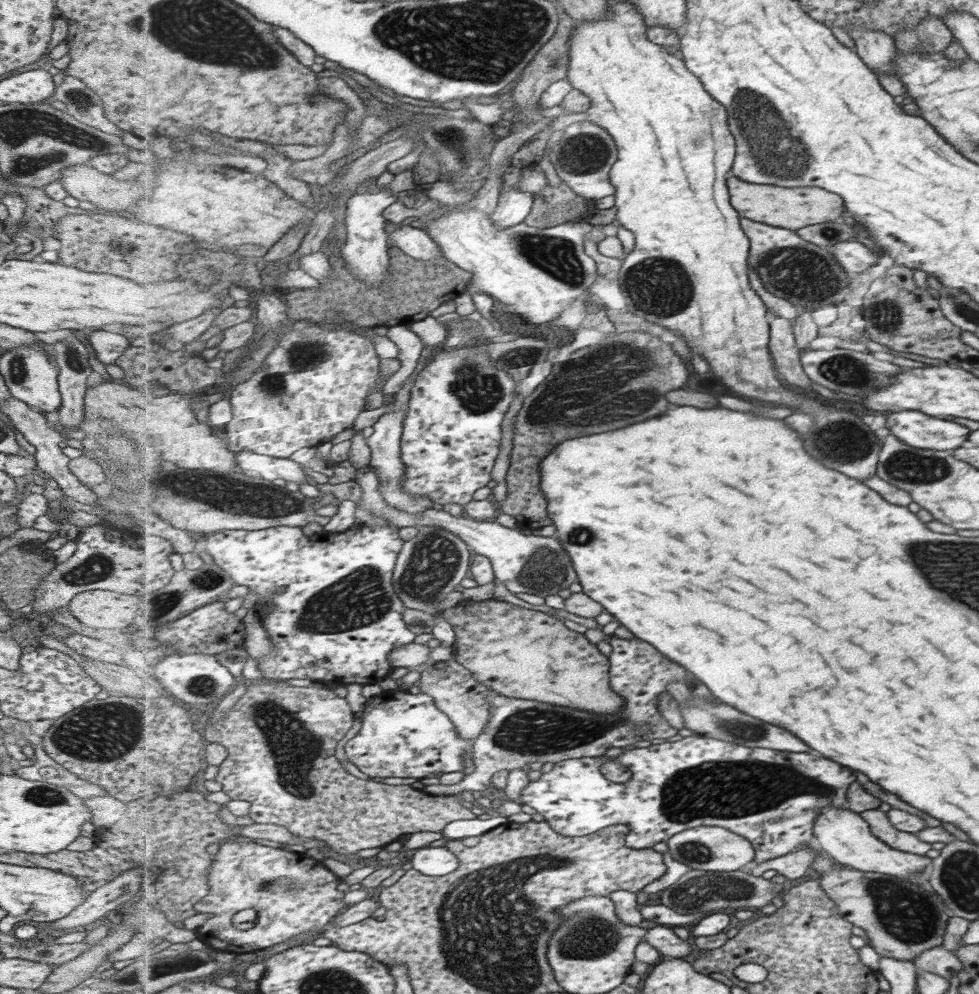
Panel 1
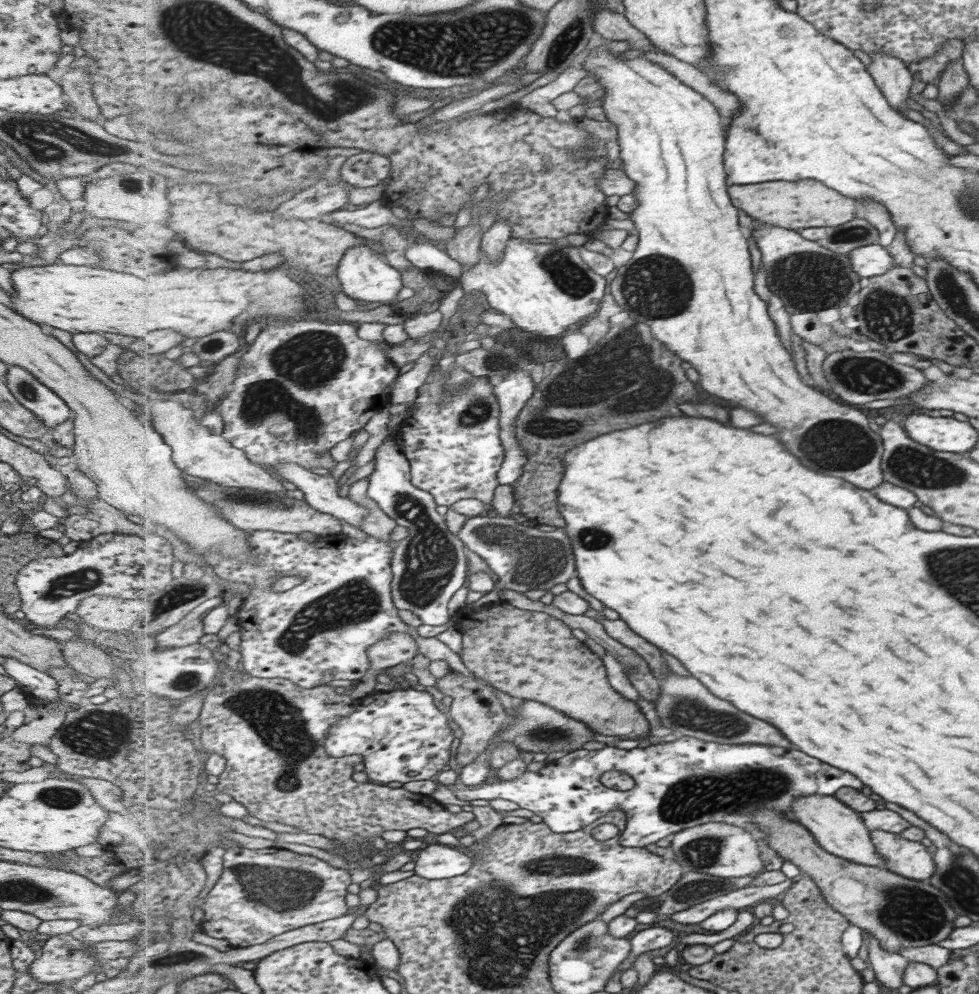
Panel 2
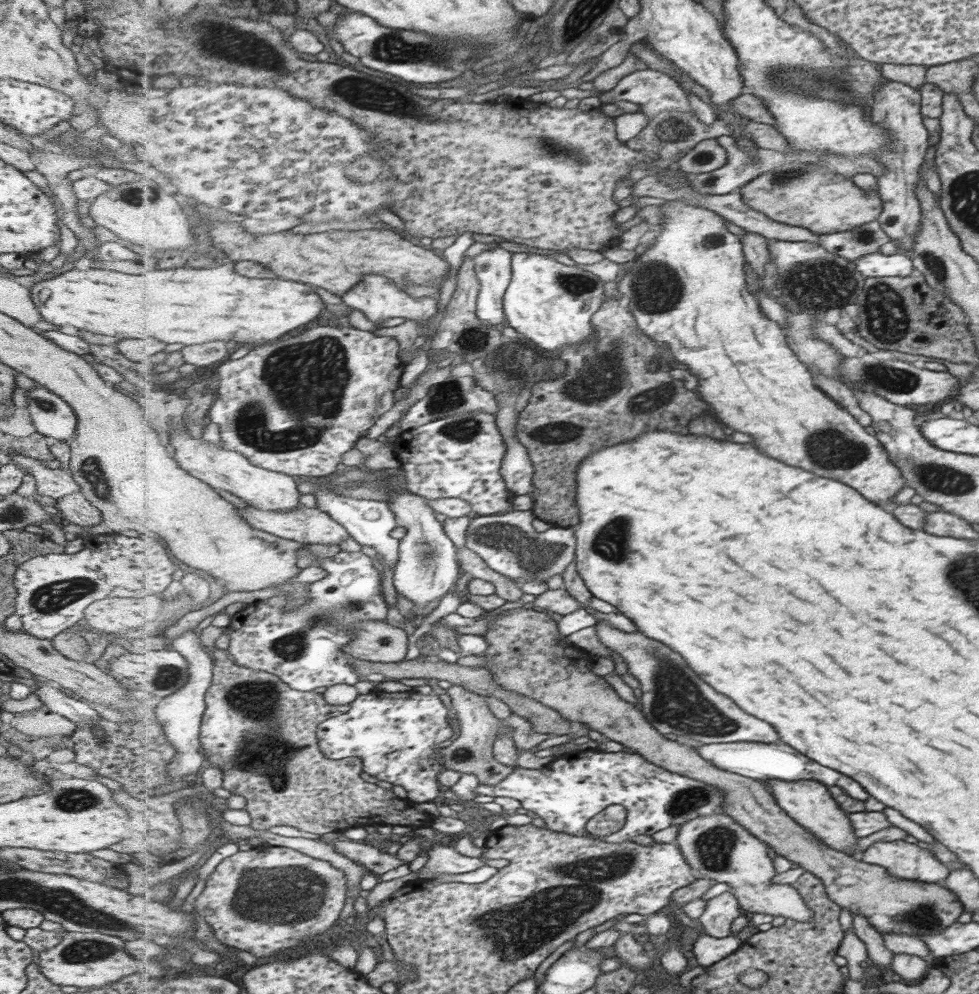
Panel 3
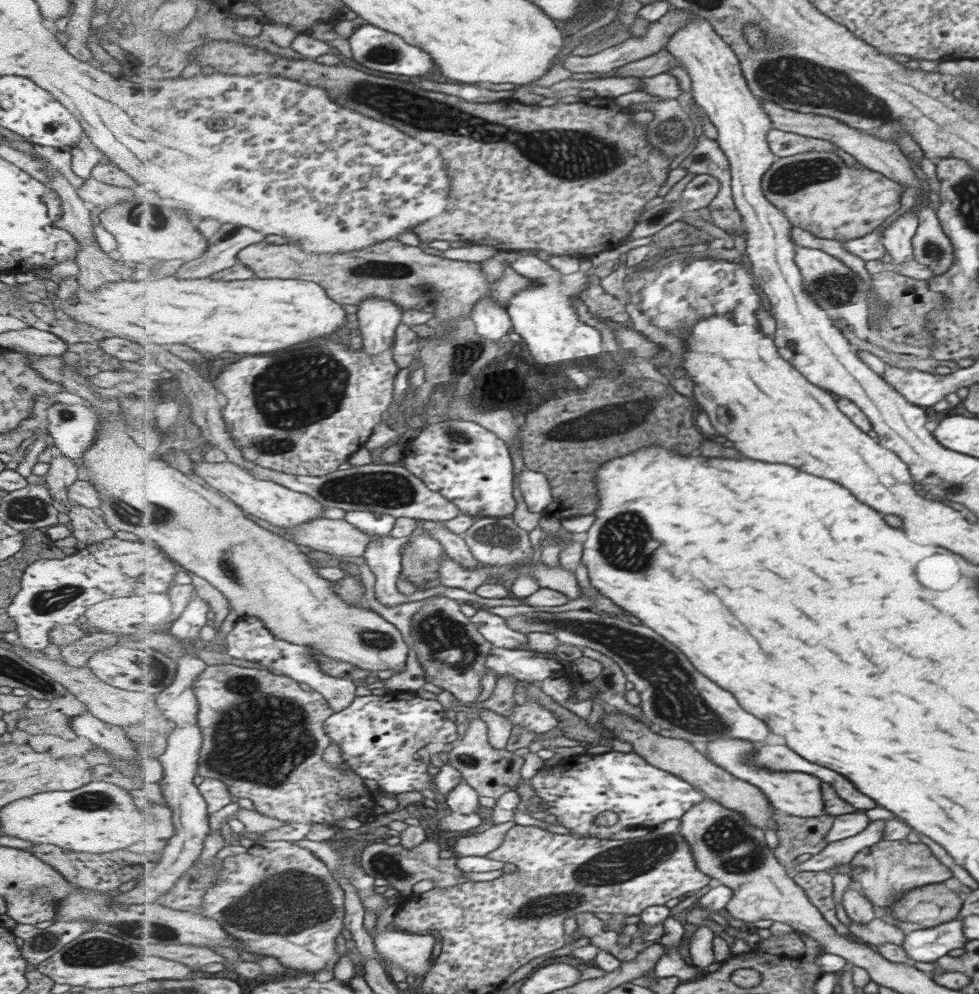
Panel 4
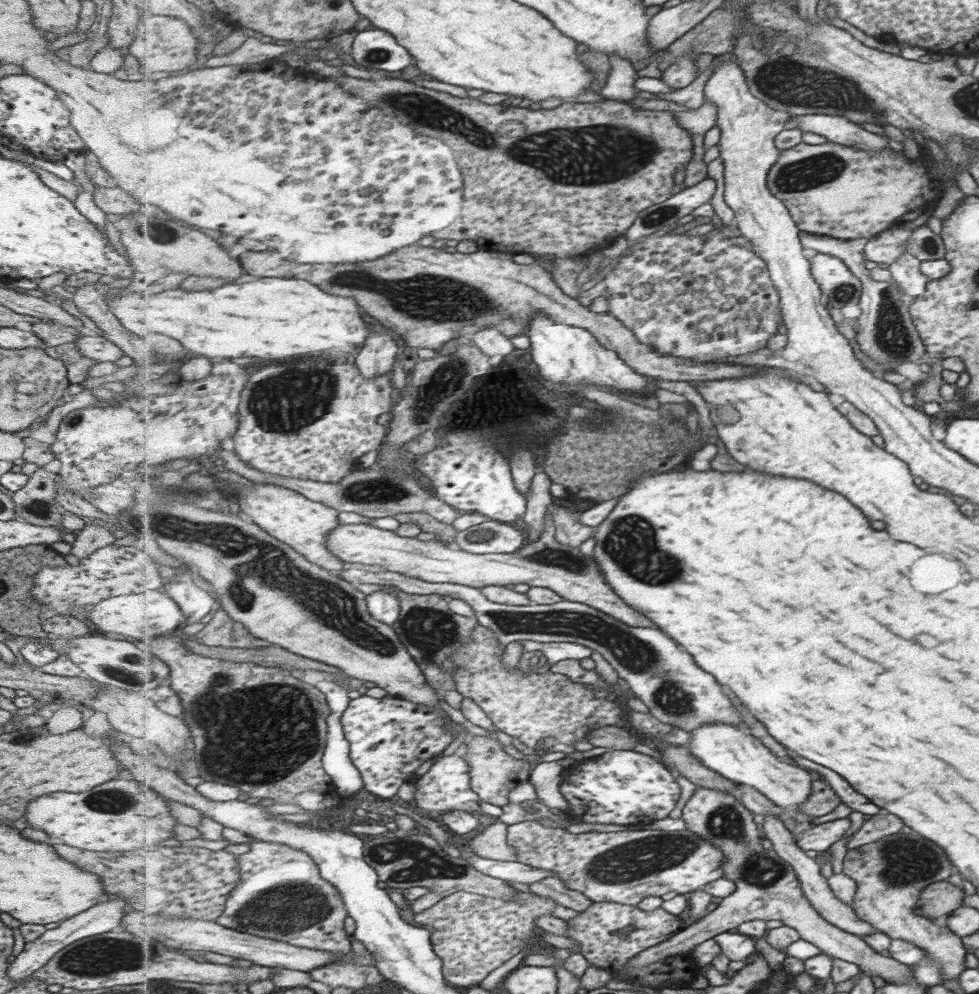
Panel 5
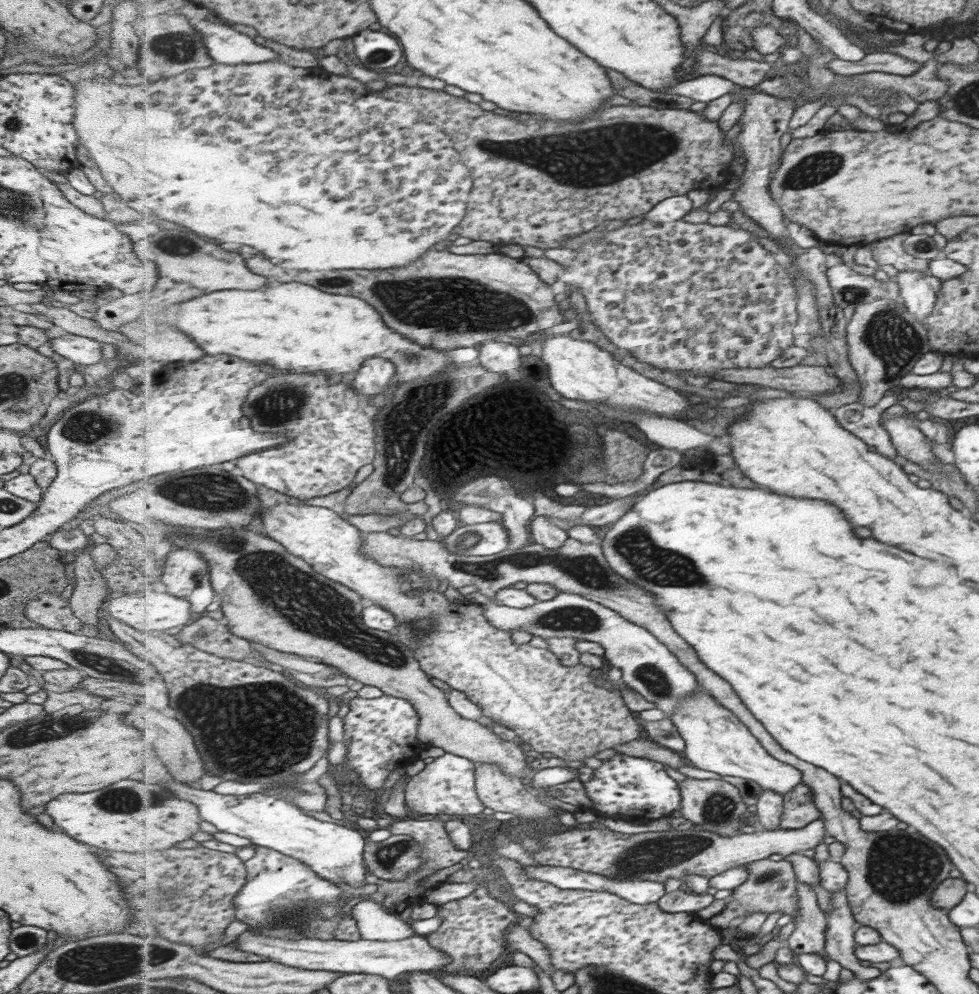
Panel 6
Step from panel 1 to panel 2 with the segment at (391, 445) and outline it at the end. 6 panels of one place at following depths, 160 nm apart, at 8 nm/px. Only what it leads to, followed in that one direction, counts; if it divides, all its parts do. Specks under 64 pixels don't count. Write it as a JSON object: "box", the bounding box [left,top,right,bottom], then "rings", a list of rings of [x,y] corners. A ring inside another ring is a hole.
{"box":[368,437,469,626],"rings":[[[387,437],[376,450],[369,482],[368,495],[398,526],[407,528],[409,532],[406,540],[397,543],[392,558],[394,602],[400,610],[415,612],[422,624],[444,626],[452,620],[447,608],[449,600],[457,590],[467,586],[469,580],[466,545],[447,528],[444,516],[437,512],[434,496],[412,483],[409,459],[391,437]]]}

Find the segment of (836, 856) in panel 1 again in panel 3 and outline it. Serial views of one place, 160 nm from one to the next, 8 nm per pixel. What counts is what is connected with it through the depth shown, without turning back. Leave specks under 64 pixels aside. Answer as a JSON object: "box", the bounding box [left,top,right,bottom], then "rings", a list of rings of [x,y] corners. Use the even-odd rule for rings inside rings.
{"box":[767,778,857,851],"rings":[[[777,778],[767,779],[770,790],[778,803],[794,818],[801,826],[814,835],[818,840],[825,843],[833,850],[843,851],[852,848],[857,842],[856,834],[848,819],[848,813],[839,808],[839,805],[829,796],[827,787],[813,780],[785,781]]]}

